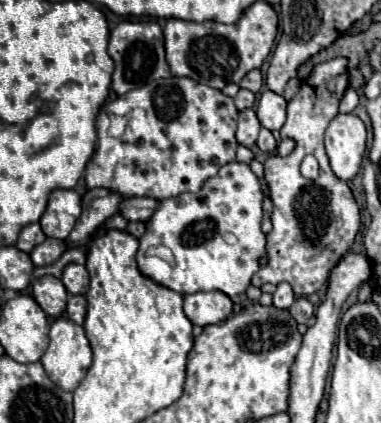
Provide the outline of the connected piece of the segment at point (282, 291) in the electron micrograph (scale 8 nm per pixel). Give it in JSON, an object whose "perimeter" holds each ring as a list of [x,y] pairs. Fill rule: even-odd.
{"perimeter":[[[285,282],[279,284],[275,294],[273,294],[273,306],[275,308],[289,308],[293,304],[293,300],[295,300],[295,294],[293,294],[291,286]]]}

